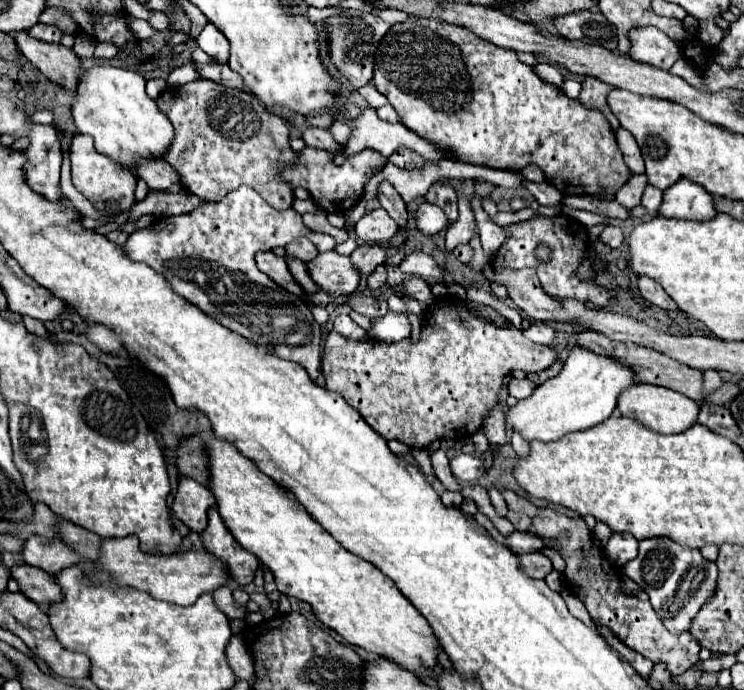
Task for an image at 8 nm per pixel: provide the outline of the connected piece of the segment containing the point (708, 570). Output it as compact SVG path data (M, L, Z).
M666 536L642 540L638 556L624 566L624 574L648 594L650 604L672 634L680 634L690 628L702 604L714 596L718 580L716 564L706 560L700 550L680 546Z

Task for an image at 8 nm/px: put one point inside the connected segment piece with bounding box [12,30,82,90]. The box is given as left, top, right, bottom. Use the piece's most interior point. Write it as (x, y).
(58, 63)

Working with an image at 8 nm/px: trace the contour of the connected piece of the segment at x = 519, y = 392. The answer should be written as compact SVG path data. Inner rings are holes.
M512 378L510 384L508 384L508 394L510 394L510 396L516 396L516 398L520 398L520 400L522 400L522 398L528 398L534 390L536 390L536 384L530 382L528 378L524 378L524 380Z

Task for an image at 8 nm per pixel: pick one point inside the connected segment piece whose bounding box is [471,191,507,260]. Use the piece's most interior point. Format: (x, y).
(492, 236)

